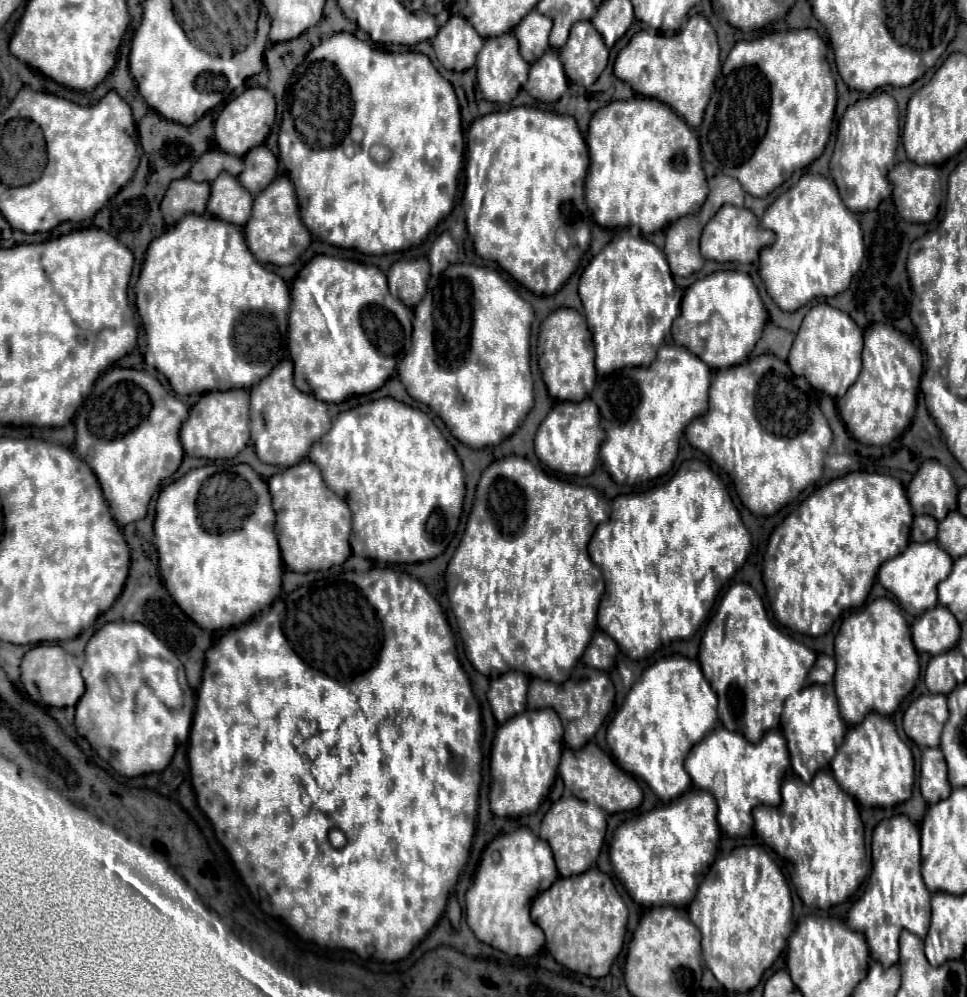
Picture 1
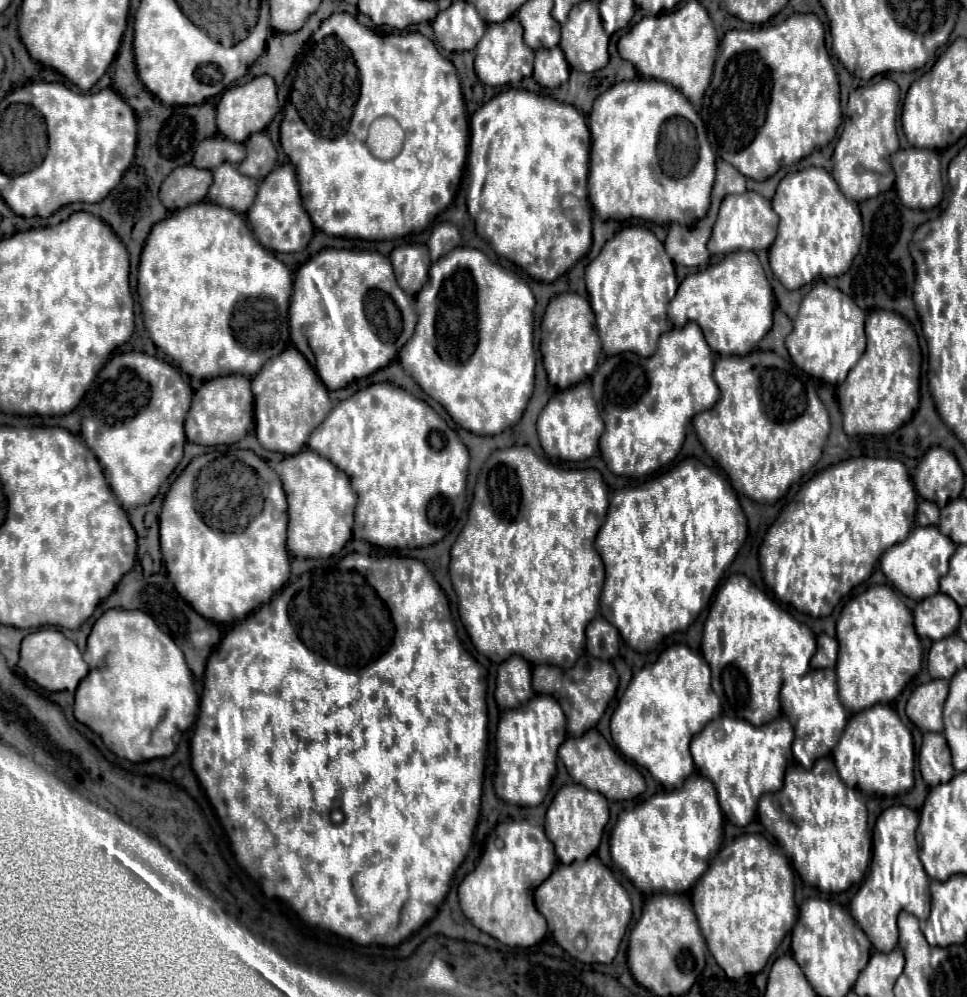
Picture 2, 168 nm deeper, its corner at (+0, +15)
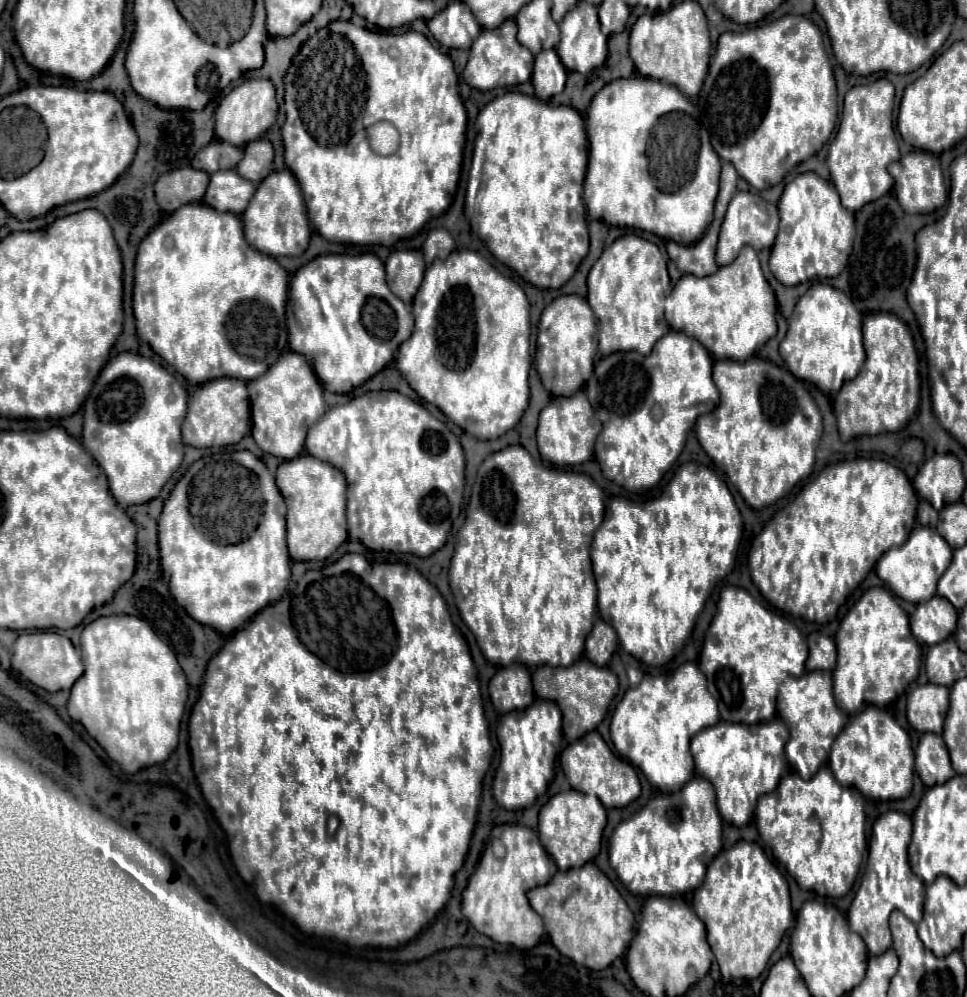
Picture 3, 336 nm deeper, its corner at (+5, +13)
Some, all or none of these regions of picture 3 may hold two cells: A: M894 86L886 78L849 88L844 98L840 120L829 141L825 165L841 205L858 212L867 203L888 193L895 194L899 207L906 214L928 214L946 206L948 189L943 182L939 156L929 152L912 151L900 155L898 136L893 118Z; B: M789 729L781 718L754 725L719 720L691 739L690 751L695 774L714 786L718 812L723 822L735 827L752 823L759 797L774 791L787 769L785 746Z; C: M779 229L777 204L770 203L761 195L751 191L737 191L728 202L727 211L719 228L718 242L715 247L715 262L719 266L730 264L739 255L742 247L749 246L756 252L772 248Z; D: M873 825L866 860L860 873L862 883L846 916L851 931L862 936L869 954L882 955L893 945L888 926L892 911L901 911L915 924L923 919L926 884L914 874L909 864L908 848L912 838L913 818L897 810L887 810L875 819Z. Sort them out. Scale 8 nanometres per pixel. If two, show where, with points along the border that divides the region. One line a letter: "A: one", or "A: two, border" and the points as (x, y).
A: two, border (901, 156), (887, 166), (887, 171), (893, 178), (892, 192)
B: one
C: one
D: one

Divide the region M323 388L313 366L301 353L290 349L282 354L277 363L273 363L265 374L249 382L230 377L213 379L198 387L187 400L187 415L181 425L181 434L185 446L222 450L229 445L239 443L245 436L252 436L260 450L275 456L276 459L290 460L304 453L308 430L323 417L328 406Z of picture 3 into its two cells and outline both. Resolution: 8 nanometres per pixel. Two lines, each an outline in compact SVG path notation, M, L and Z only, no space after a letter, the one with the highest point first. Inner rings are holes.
M290 349L265 374L247 382L251 403L251 436L260 450L276 459L290 460L304 453L308 430L323 417L328 406L313 366Z
M230 377L213 379L198 387L187 400L187 415L181 425L185 446L222 450L251 436L251 403L247 382Z

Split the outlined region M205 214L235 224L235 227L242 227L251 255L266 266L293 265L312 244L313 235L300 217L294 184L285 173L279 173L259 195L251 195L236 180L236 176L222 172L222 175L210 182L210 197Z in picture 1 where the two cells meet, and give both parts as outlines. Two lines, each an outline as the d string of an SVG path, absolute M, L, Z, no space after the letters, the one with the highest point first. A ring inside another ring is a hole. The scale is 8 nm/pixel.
M222 172L210 182L210 197L205 214L244 228L251 217L253 202L254 195L243 188L236 176Z
M279 173L267 188L254 195L251 217L243 229L251 255L266 266L293 265L313 240L313 235L300 217L294 184L285 173Z

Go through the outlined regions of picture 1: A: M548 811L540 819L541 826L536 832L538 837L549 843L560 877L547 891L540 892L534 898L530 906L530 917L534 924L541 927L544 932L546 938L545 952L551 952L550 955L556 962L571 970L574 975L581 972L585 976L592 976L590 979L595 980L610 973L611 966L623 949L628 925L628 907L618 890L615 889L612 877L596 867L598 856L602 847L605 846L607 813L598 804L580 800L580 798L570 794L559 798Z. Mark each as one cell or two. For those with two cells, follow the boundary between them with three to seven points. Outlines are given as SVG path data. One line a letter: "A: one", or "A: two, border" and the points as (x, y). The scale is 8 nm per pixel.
A: two, border (595, 867), (589, 867), (578, 874), (560, 877)

